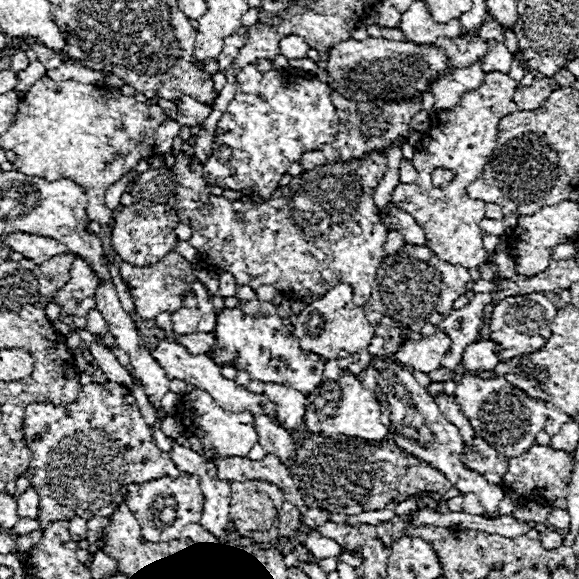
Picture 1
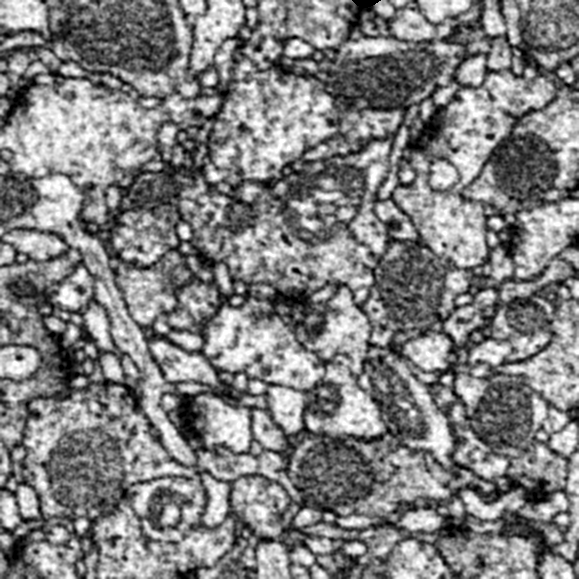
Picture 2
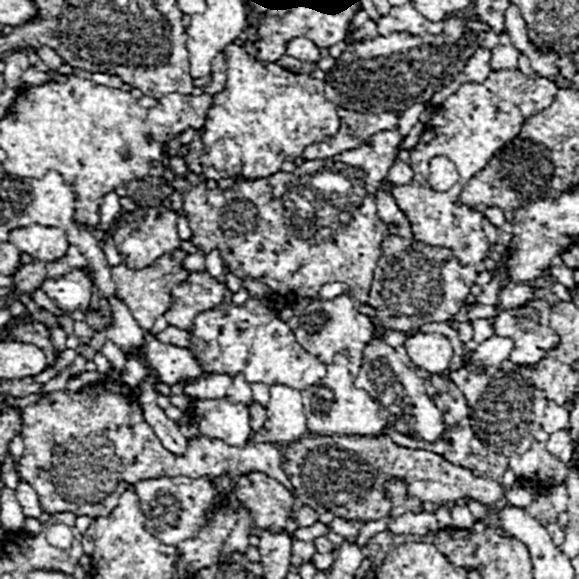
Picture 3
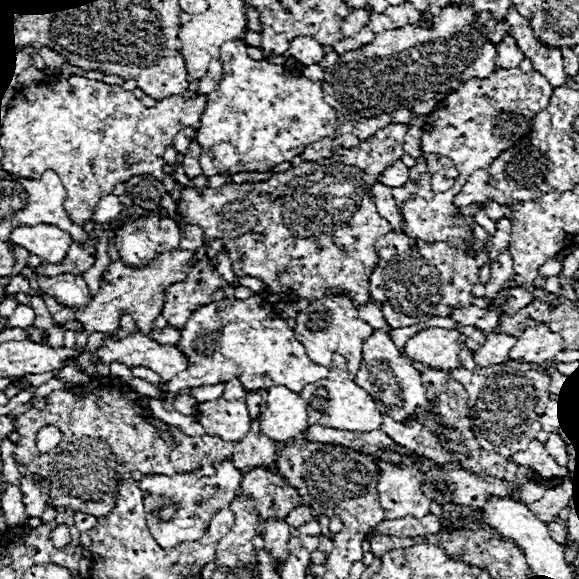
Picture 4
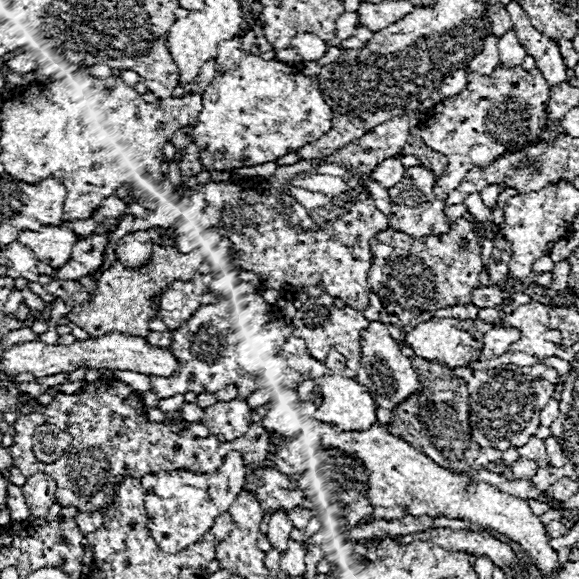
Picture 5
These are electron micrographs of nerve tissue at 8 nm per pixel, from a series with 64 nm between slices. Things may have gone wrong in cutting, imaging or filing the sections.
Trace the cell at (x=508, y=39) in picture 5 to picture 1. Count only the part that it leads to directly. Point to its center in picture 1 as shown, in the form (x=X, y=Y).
(x=498, y=59)

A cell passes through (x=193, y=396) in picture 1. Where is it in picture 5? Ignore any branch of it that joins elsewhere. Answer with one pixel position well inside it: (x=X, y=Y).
(x=231, y=419)

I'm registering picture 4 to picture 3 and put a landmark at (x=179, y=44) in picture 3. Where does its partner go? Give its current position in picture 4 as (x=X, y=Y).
(x=179, y=44)

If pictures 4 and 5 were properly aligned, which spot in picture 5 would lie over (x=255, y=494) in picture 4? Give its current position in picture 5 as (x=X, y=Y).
(x=257, y=497)

